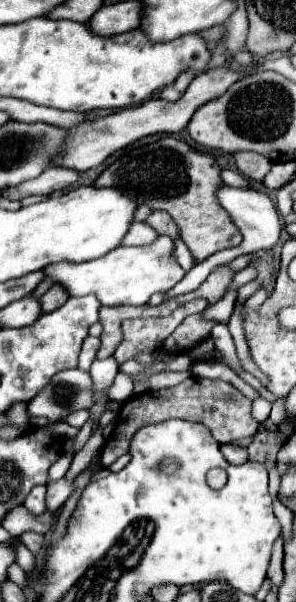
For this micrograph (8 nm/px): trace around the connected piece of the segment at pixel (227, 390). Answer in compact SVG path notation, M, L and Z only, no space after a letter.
M188 377L184 383L160 391L144 391L140 395L130 397L118 411L116 415L116 427L112 437L106 441L100 465L106 469L110 467L118 457L128 453L130 441L134 433L150 423L160 423L166 419L190 419L196 423L204 423L212 437L218 443L234 443L246 437L252 437L258 431L258 421L250 413L252 401L246 399L236 387L232 387L226 381L212 381L212 379L202 379L202 377Z

